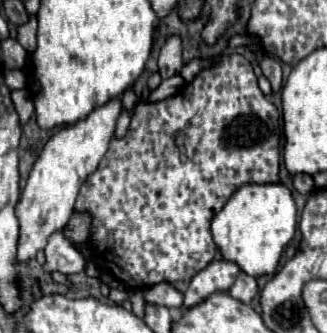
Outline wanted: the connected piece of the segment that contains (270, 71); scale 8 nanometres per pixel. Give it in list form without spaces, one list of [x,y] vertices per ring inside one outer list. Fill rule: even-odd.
[[[264,56],[262,62],[260,62],[260,68],[262,68],[262,74],[270,80],[272,84],[272,94],[276,94],[280,90],[280,84],[282,84],[282,68],[280,68],[280,60],[278,58],[272,58],[272,56]]]

